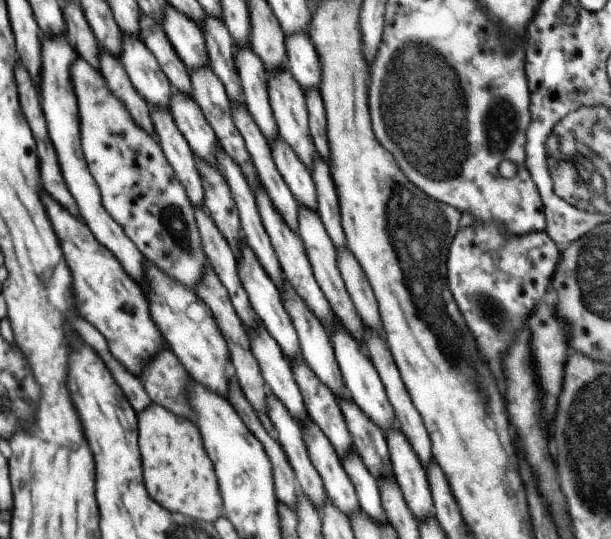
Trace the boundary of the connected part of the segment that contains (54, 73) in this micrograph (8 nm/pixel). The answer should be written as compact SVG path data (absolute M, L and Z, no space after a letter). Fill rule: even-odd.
M66 33L43 37L44 63L41 72L41 97L43 97L45 117L49 119L49 135L57 147L57 155L61 155L61 167L65 171L65 181L69 183L69 189L73 191L73 195L77 195L77 203L81 207L83 217L91 225L97 239L101 239L101 243L104 243L105 247L117 255L124 271L145 291L145 265L141 261L141 252L136 244L125 235L120 224L104 206L100 184L95 181L95 176L89 171L88 159L85 159L85 153L83 153L80 104L72 80L72 67L78 58L81 57L72 43L69 43Z

